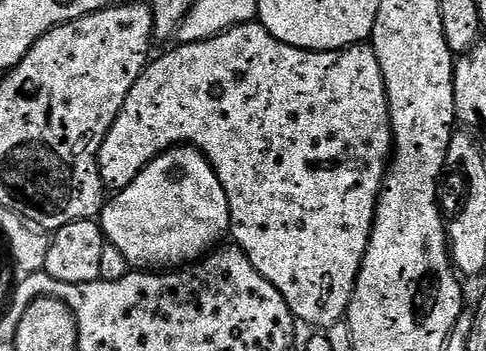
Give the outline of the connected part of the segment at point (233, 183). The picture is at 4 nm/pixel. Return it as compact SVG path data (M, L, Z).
M259 21L247 22L241 26L232 26L223 30L213 38L201 37L200 42L184 40L173 50L165 52L161 58L153 57L144 67L142 76L130 88L130 96L126 96L126 104L122 104L122 112L114 120L106 140L102 140L100 154L96 157L100 165L100 179L109 191L125 190L142 171L152 163L159 154L164 154L174 146L194 146L208 158L214 168L222 188L226 192L226 200L230 208L230 238L240 247L243 254L258 268L258 272L286 300L293 319L305 322L312 328L327 328L336 322L345 321L348 305L358 280L358 272L362 268L362 260L366 256L366 248L370 244L372 225L376 219L376 202L384 188L384 175L388 173L388 163L394 153L392 149L392 125L390 124L390 108L388 93L382 76L382 68L378 64L378 56L371 45L348 46L344 50L303 50L290 44L282 44Z

